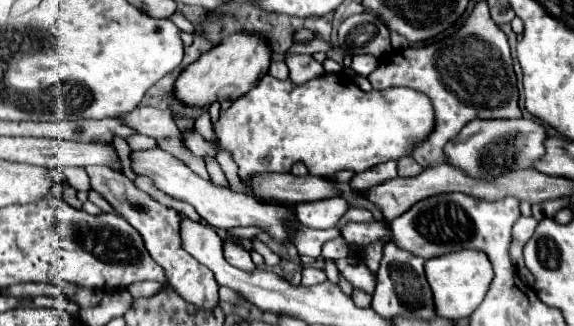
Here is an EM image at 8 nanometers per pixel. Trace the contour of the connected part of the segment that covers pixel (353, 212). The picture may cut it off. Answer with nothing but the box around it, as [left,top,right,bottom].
[336,207,376,232]

